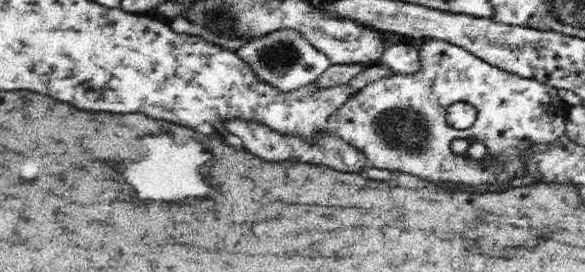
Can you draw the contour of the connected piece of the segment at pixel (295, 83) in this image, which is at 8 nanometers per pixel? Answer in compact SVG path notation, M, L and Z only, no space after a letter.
M293 28L274 30L270 34L251 39L250 42L243 42L242 46L234 51L240 59L250 65L258 80L266 82L270 88L278 89L280 93L292 93L293 90L314 83L314 80L318 80L331 65L329 58L322 51L316 50L301 31Z

